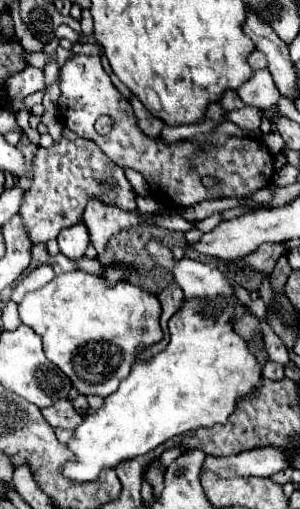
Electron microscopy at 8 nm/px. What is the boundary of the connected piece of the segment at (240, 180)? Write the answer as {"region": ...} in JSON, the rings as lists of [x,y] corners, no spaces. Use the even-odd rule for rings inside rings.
{"region":[[[73,54],[61,68],[59,88],[59,114],[65,126],[75,134],[93,140],[117,166],[141,172],[147,184],[167,196],[175,206],[195,206],[215,198],[243,198],[259,188],[265,188],[275,174],[273,156],[255,138],[229,136],[225,144],[199,148],[189,140],[167,144],[163,138],[147,136],[137,124],[131,102],[113,86],[109,74],[101,66],[99,56]],[[103,114],[115,118],[115,126],[107,136],[99,136],[95,132],[95,120]],[[203,176],[215,176],[221,184],[209,190],[201,184]]]}

